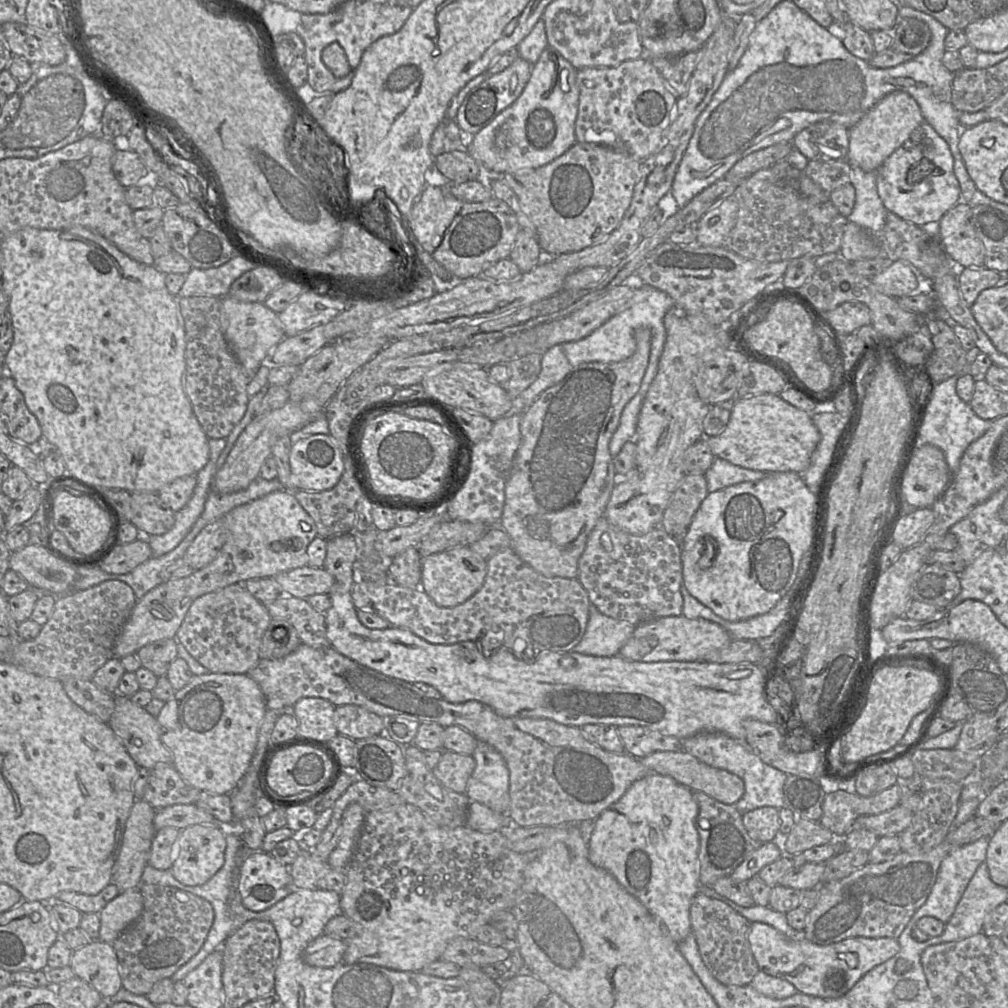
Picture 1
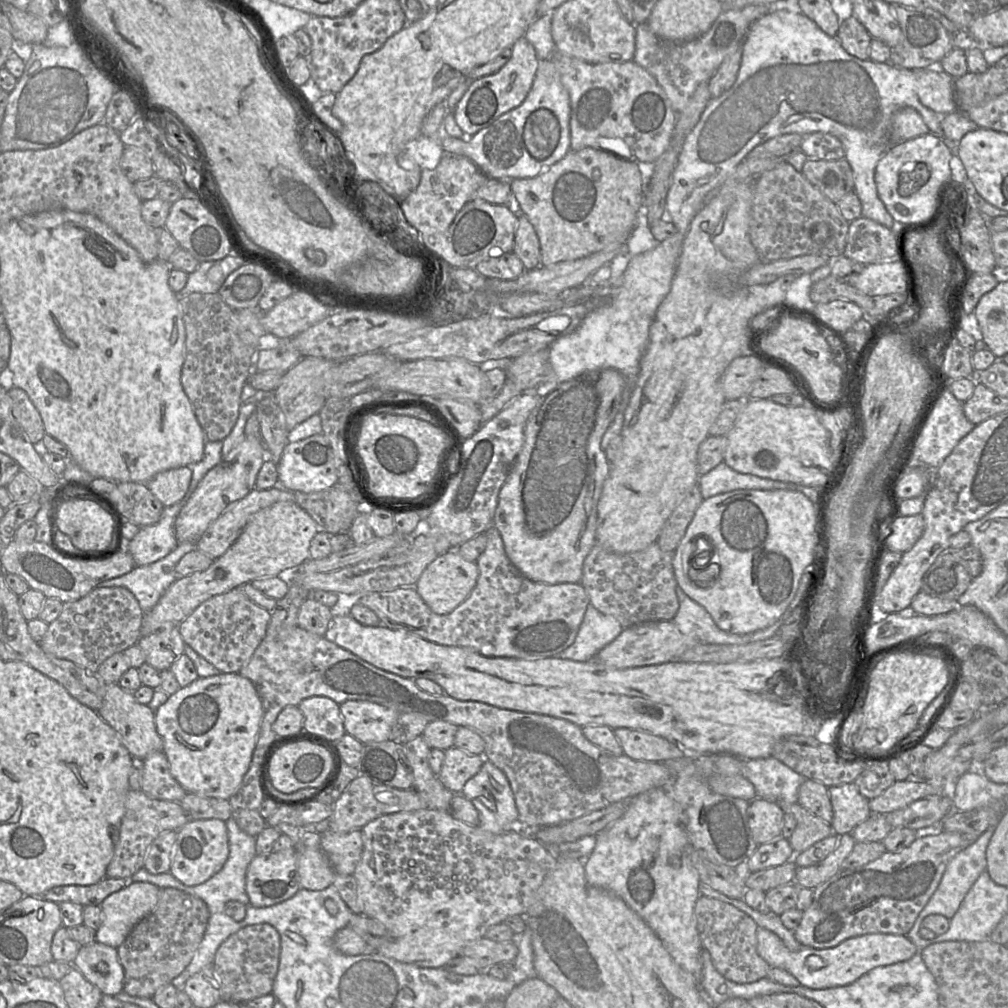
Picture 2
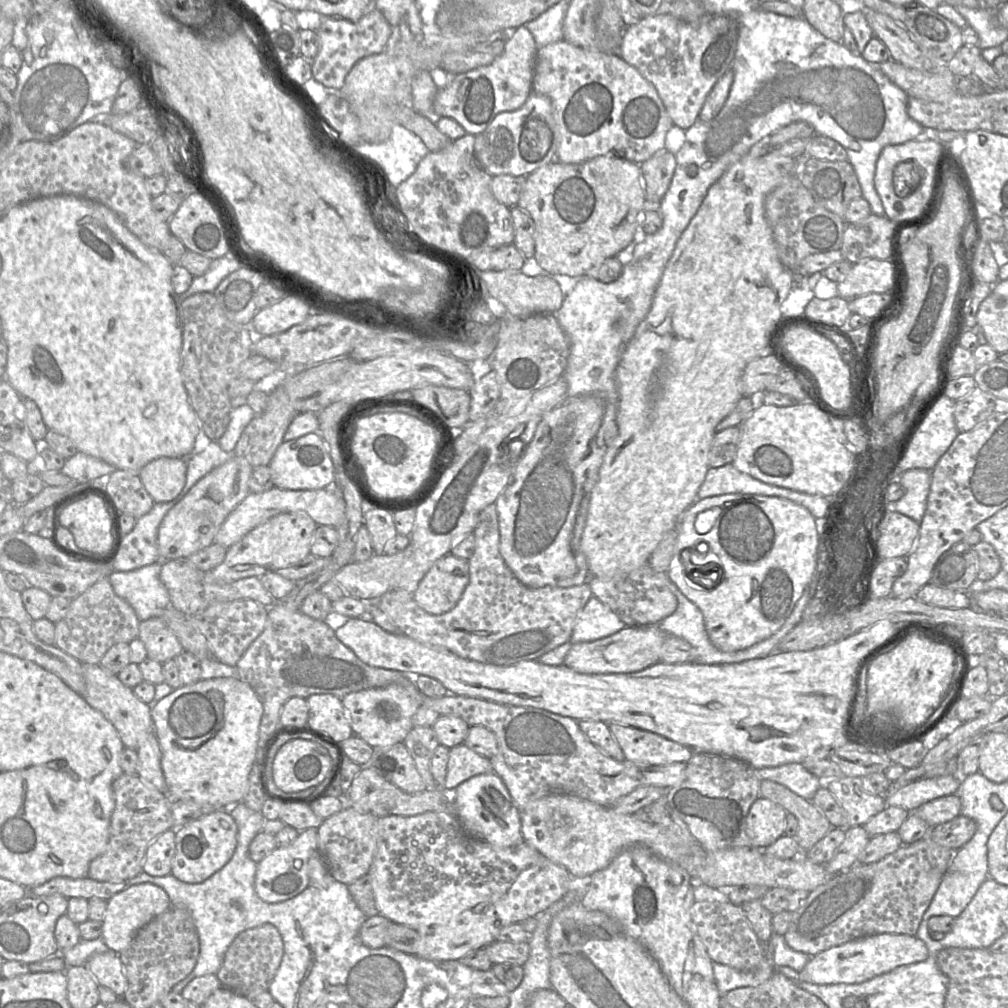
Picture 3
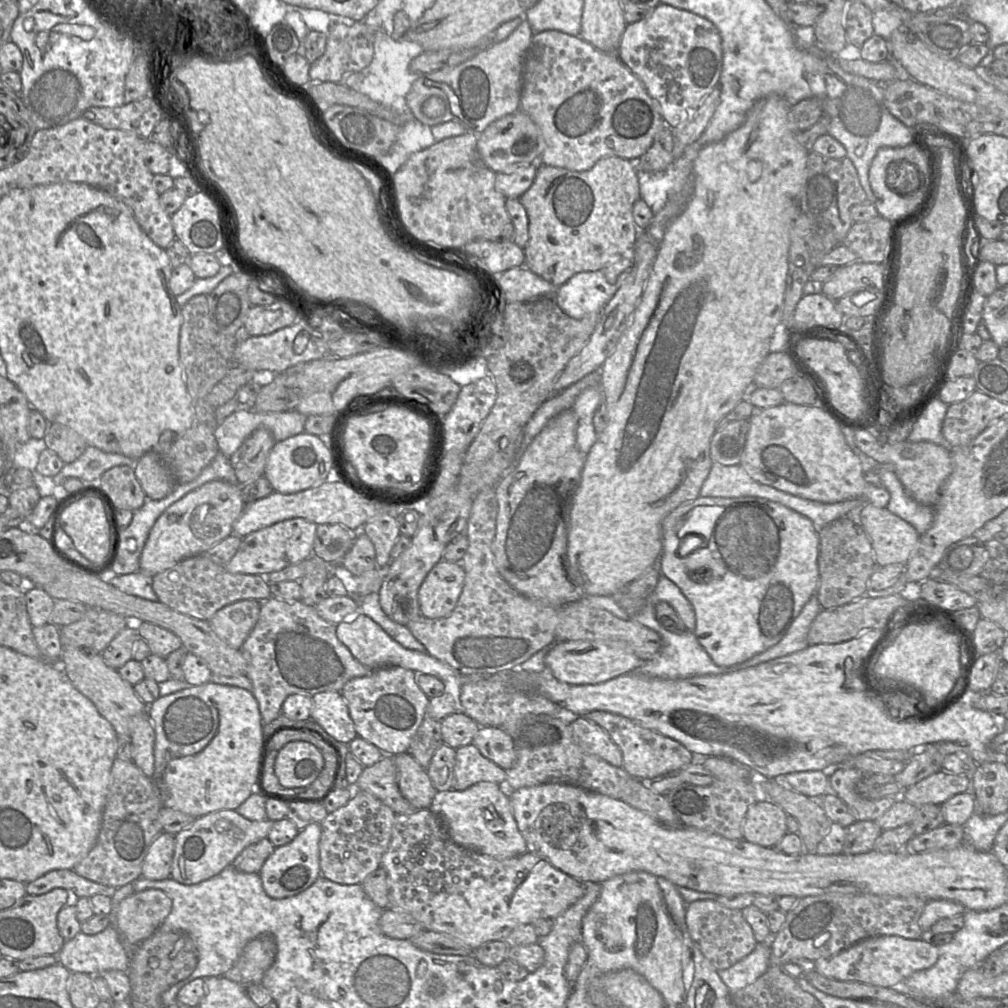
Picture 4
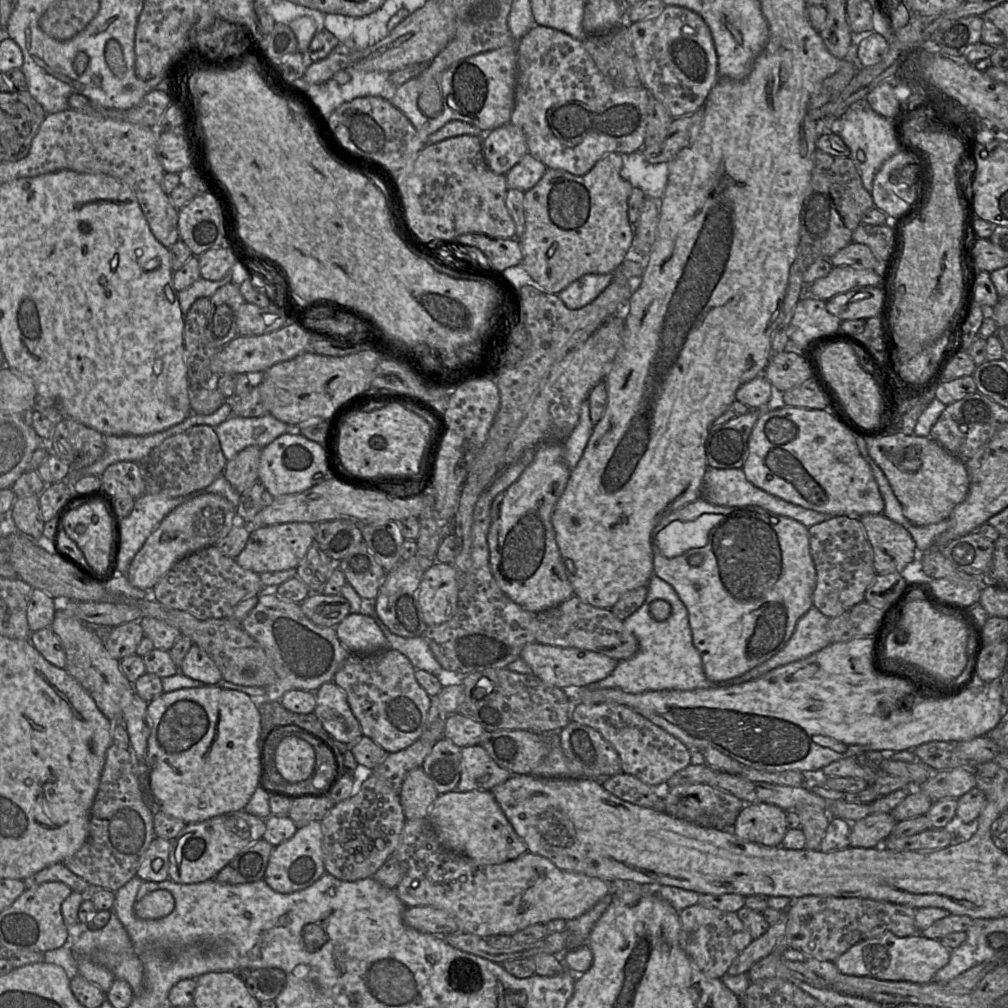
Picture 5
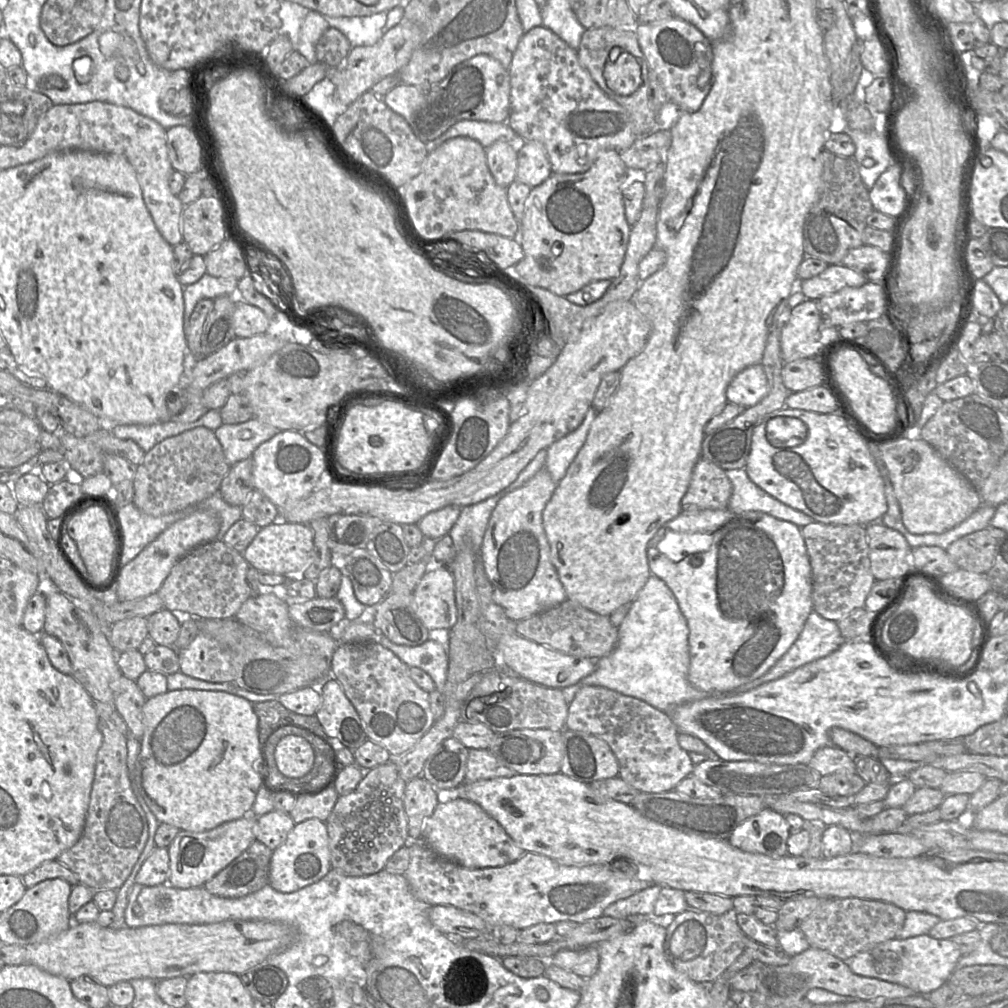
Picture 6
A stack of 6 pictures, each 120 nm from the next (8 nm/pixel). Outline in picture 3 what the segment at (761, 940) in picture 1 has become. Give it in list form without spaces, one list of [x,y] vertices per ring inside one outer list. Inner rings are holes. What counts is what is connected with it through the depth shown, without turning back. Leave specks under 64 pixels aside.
[[[873,934],[857,938],[811,956],[804,969],[799,972],[799,979],[800,981],[823,985],[859,984],[890,972],[896,967],[922,962],[927,957],[928,948],[916,935]]]

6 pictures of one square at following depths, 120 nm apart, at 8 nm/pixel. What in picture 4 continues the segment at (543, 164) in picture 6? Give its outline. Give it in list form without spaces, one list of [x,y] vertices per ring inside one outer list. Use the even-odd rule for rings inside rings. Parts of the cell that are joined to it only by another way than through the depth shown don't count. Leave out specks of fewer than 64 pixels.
[[[538,164],[518,165],[510,172],[497,173],[496,190],[506,198],[520,198],[533,184]]]

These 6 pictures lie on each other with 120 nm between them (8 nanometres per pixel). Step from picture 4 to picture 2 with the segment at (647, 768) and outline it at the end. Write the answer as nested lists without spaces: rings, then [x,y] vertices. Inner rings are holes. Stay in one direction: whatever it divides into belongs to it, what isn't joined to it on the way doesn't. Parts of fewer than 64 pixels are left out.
[[[617,728],[614,733],[623,753],[634,760],[663,762],[684,756],[679,744],[661,736],[630,728]]]

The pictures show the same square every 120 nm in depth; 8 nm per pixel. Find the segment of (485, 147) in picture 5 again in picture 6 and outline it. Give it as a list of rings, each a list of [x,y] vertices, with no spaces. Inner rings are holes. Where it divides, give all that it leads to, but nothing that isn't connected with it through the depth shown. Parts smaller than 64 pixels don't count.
[[[499,140],[486,148],[486,157],[496,183],[503,188],[508,188],[516,180],[518,167],[516,143]]]

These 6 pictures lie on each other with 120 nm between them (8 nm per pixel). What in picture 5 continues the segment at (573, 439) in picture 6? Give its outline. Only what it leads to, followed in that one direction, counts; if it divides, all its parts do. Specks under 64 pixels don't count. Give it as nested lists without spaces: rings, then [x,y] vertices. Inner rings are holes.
[[[586,399],[580,410],[579,421],[569,436],[563,441],[564,461],[572,470],[581,459],[594,429],[590,417],[590,406]]]

